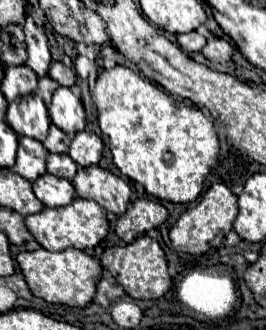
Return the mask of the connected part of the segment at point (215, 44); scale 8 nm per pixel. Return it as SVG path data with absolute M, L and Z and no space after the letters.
M212 38L208 40L208 44L200 50L210 62L220 62L220 64L226 64L230 58L232 58L232 46L222 40L222 38Z

